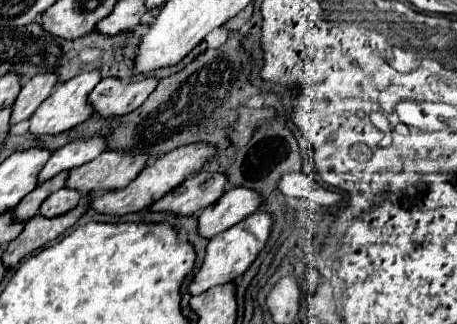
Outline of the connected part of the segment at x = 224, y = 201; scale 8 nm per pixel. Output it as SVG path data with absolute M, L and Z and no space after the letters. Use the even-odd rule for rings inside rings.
M248 188L226 190L212 206L198 214L198 234L206 240L214 238L250 216L256 204L260 204L260 200L256 200L256 192L248 192Z

